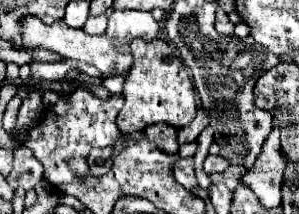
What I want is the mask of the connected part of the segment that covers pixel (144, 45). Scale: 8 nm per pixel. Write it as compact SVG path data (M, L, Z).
M133 40L131 54L133 54L133 68L125 76L125 88L123 98L125 106L121 108L117 116L117 126L121 134L133 134L139 130L145 130L151 124L165 122L177 130L193 122L197 114L195 104L195 90L191 78L181 70L181 62L173 54L163 54L161 48L155 48L159 42L145 42L145 40Z

